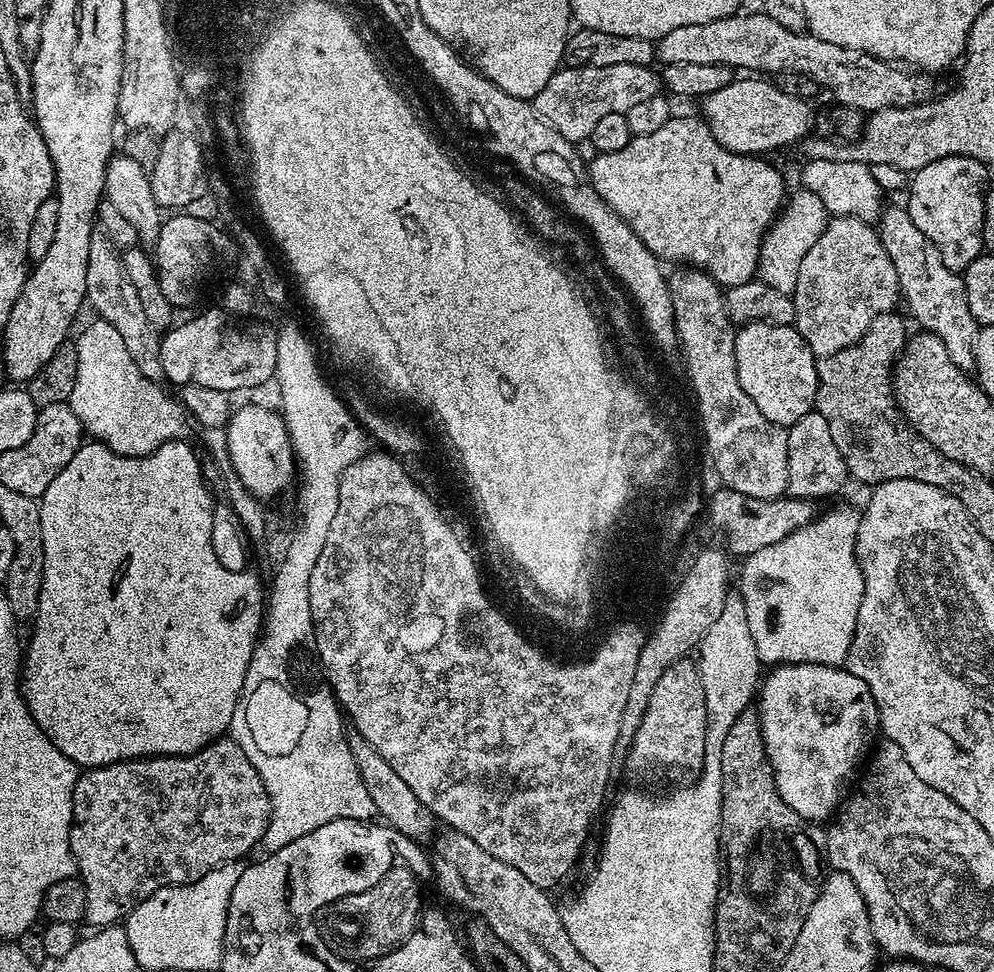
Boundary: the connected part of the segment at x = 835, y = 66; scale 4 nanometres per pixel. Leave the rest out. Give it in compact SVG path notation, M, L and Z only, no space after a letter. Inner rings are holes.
M759 10L740 15L723 16L714 22L698 22L694 26L678 26L678 30L670 30L670 34L655 41L656 60L661 65L674 62L727 64L733 70L749 68L752 74L806 74L814 78L814 82L825 93L829 92L832 95L829 97L835 103L854 106L865 114L921 104L933 95L933 77L923 71L897 66L862 50L850 50L846 46L834 46L834 42L822 42L822 38L807 30L786 30L786 26L774 22L774 18Z

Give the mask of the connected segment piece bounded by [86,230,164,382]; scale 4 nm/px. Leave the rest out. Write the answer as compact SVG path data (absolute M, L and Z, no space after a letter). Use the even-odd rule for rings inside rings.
M100 230L93 231L90 252L86 258L86 304L89 309L92 307L96 311L99 319L108 320L110 326L118 330L122 342L126 342L126 351L130 353L130 358L134 358L134 366L138 366L147 380L164 380L160 357L161 333L146 320L141 299L123 268L121 253Z

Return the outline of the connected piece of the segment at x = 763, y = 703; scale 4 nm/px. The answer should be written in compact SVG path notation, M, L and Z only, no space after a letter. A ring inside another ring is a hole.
M778 664L769 672L772 673L769 676L767 673L763 677L762 683L758 688L758 704L760 700L758 711L760 714L762 738L766 746L766 754L768 755L768 761L772 767L772 773L776 779L778 790L782 794L782 802L786 802L786 806L790 806L790 810L794 810L794 814L798 814L805 822L816 822L812 820L824 819L824 821L827 821L841 807L842 801L845 799L846 788L844 792L844 783L851 778L852 771L856 768L856 763L860 759L862 759L861 761L865 759L866 753L873 747L874 741L878 736L880 715L876 709L874 698L870 694L870 686L866 686L866 682L862 682L862 678L854 678L854 674L850 674L847 667L833 666L831 664Z

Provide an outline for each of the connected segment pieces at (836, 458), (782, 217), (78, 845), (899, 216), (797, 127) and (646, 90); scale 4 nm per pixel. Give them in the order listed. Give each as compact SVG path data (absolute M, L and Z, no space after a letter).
M815 410L798 418L787 429L788 441L786 442L786 486L787 495L794 498L802 498L813 502L821 502L827 496L836 496L844 488L844 483L849 483L848 467L846 462L842 462L842 454L838 454L838 446L834 446L834 438L830 434L830 426L826 423L826 418Z
M797 187L797 192L785 199L780 215L769 226L764 241L760 247L760 266L758 278L766 282L766 286L774 286L774 290L792 294L795 290L798 269L801 267L802 258L810 251L810 246L821 237L824 227L828 224L830 214L826 206L815 194L804 187Z
M231 738L213 740L211 744L192 752L189 756L138 756L135 760L120 760L117 764L107 764L101 768L90 768L81 771L76 778L72 791L72 825L70 826L70 850L78 861L78 875L86 886L86 910L84 920L92 923L93 929L99 930L123 921L128 913L134 911L141 902L150 898L159 888L171 888L174 884L192 884L198 878L210 874L223 864L240 862L240 859L259 845L264 838L268 821L272 819L270 798L266 794L266 786L262 786L262 778L258 778L258 770L254 770L254 762L246 758L246 750L238 746Z
M885 207L880 213L878 233L897 271L902 304L908 307L907 315L912 315L923 331L942 338L942 346L946 346L946 354L954 358L954 366L971 373L976 366L974 342L978 325L974 314L970 314L970 306L966 306L963 275L942 262L942 254L938 254L934 242L914 226L914 218L910 218L907 207Z
M733 78L726 86L722 86L722 90L714 90L714 94L699 101L702 119L710 126L714 138L726 146L726 150L743 156L760 156L786 144L797 145L813 131L814 108L809 101L782 94L782 90L778 90L771 79L748 79L752 80Z
M564 66L553 74L542 90L538 90L534 107L562 138L573 142L586 139L591 137L598 118L611 112L628 112L630 106L661 95L661 77L652 71L649 66Z

